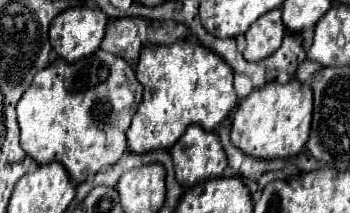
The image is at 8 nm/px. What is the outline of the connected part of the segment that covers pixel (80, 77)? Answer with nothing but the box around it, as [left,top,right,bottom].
[18,49,142,183]

